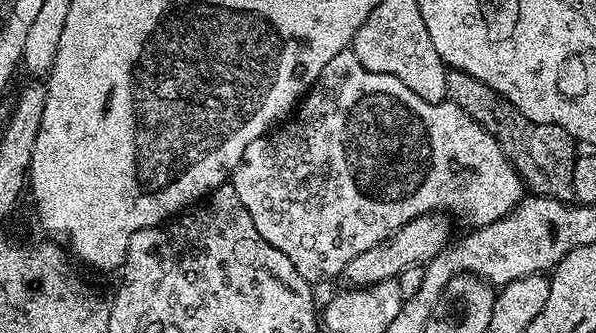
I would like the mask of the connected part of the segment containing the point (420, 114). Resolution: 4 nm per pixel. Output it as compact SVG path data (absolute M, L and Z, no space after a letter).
M352 48L344 49L342 53L335 55L335 59L331 59L331 63L327 63L327 67L323 67L319 79L305 94L292 116L282 120L272 131L255 139L255 143L247 143L247 151L243 151L239 167L231 174L231 183L235 191L239 191L239 200L251 215L255 231L259 231L259 235L263 235L263 239L267 239L271 247L283 251L283 255L287 255L287 259L295 263L295 271L299 271L299 275L303 275L303 279L307 279L310 283L325 281L328 277L340 278L345 272L347 263L355 259L355 255L363 255L363 251L375 247L380 241L387 239L390 233L411 223L411 219L419 215L444 211L454 218L462 217L469 227L490 225L500 217L506 217L521 202L523 196L522 179L513 170L512 163L503 155L499 143L486 129L479 127L479 123L475 123L475 119L471 119L467 111L455 107L455 103L447 99L435 102L419 99L419 95L415 95L415 91L408 89L405 84L399 83L395 75L367 71L363 63L359 63L359 59L353 54Z

